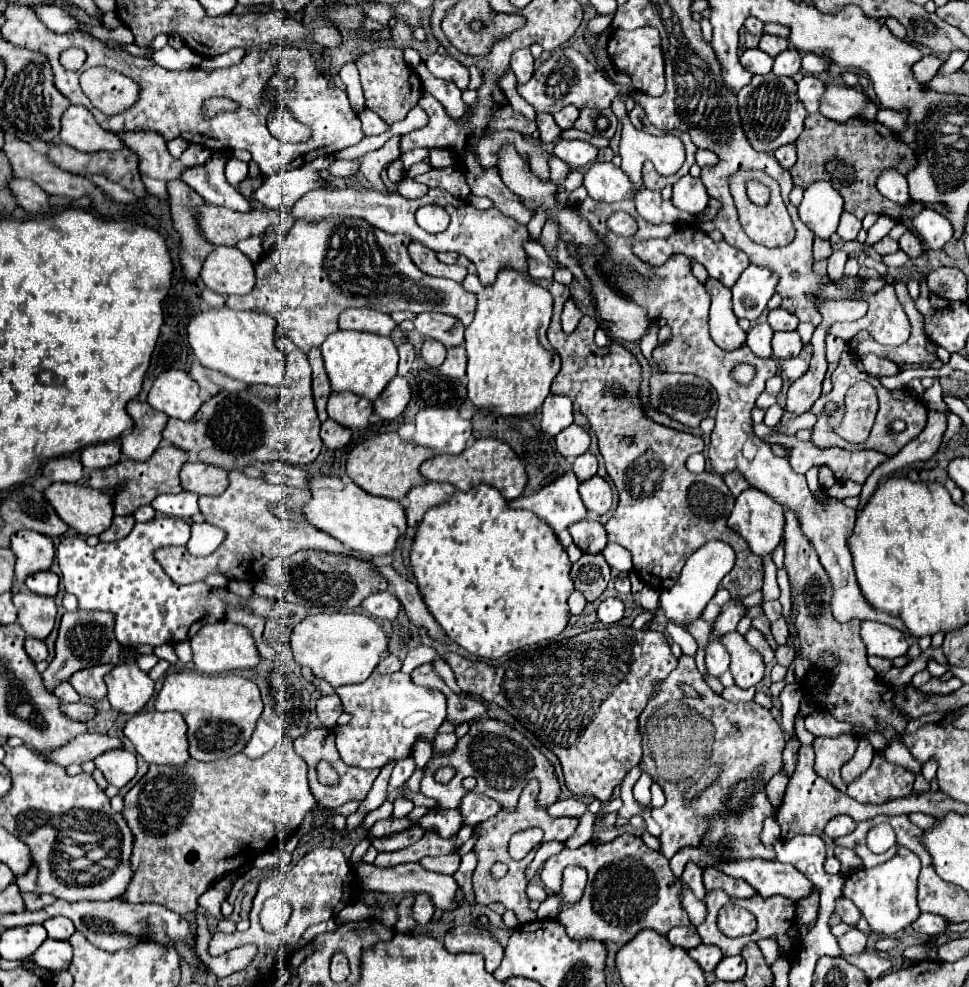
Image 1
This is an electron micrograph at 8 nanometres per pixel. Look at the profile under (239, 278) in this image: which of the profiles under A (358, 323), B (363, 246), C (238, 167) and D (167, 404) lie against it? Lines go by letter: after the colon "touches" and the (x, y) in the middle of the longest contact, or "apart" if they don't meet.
A: apart
B: touches (251, 289)
C: apart
D: apart

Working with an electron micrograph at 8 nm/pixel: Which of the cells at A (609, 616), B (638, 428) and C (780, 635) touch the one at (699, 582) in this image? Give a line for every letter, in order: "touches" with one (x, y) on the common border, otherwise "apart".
A: apart
B: touches (693, 553)
C: apart

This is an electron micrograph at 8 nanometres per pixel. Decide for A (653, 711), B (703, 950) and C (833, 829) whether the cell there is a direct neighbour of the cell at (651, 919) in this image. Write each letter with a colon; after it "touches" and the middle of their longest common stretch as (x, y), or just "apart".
A: touches (663, 855)
B: apart
C: apart

